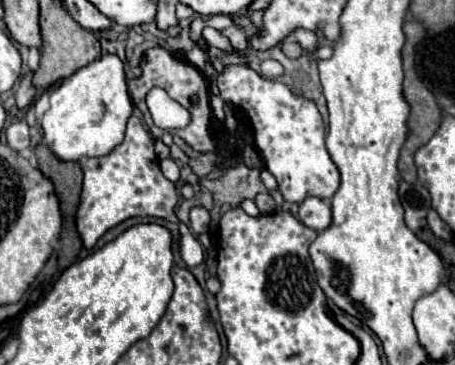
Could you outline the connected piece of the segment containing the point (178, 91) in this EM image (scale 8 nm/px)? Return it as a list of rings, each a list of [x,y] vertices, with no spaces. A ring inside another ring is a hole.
[[[155,47],[155,49],[147,49],[141,63],[141,75],[133,81],[129,81],[129,95],[133,99],[133,105],[143,113],[143,119],[149,127],[149,131],[153,133],[153,137],[157,139],[157,127],[153,125],[153,119],[147,111],[147,105],[145,105],[145,95],[149,89],[153,87],[163,87],[171,99],[175,99],[179,105],[183,105],[185,109],[189,109],[191,113],[191,121],[185,129],[179,129],[177,135],[189,145],[193,147],[195,151],[199,153],[207,153],[207,151],[213,151],[215,145],[213,145],[213,139],[209,135],[209,119],[211,119],[211,107],[209,107],[209,89],[207,89],[207,83],[203,79],[203,75],[199,73],[199,69],[195,69],[193,65],[189,65],[187,61],[175,57],[171,51],[163,49],[163,47]]]

